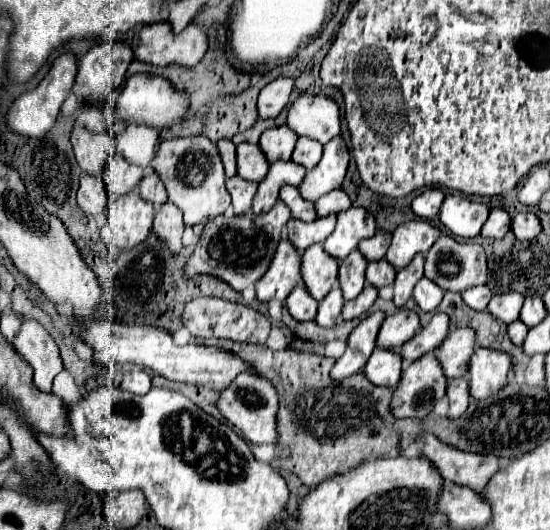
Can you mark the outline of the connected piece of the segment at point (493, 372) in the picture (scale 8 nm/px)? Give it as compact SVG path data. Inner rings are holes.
M476 349L472 359L468 361L468 389L474 399L486 399L488 395L496 395L500 387L506 385L506 375L512 367L512 359L504 355L502 351L488 351L488 349Z

